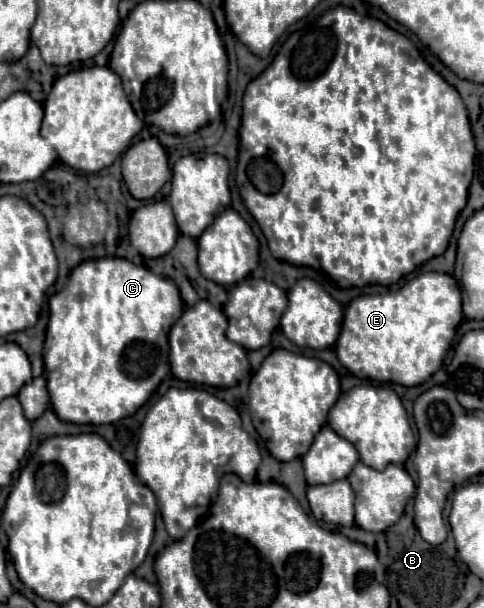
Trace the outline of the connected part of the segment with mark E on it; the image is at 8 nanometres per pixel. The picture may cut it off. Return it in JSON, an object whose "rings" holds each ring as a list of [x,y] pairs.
{"rings":[[[440,272],[418,274],[396,292],[354,298],[344,312],[336,356],[358,378],[418,386],[440,368],[460,322],[456,278]]]}

